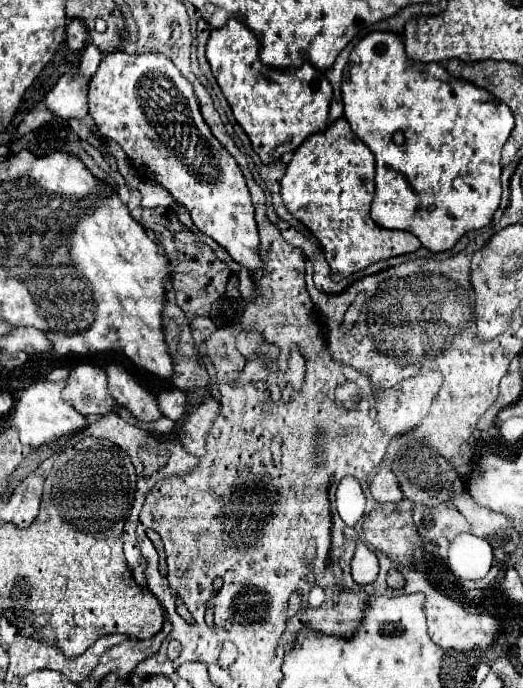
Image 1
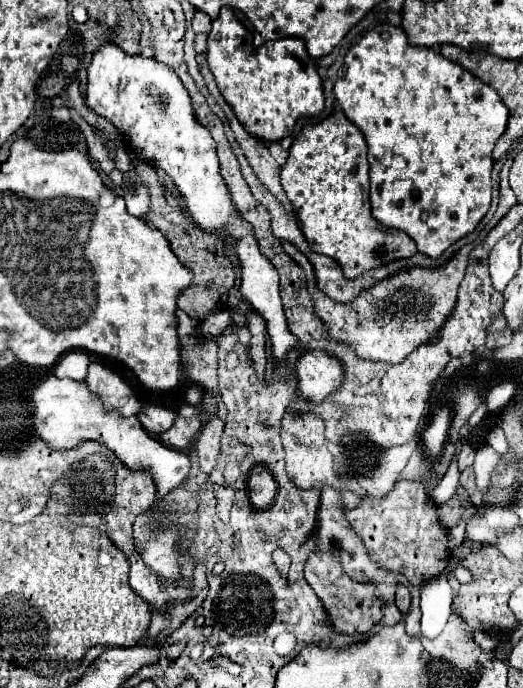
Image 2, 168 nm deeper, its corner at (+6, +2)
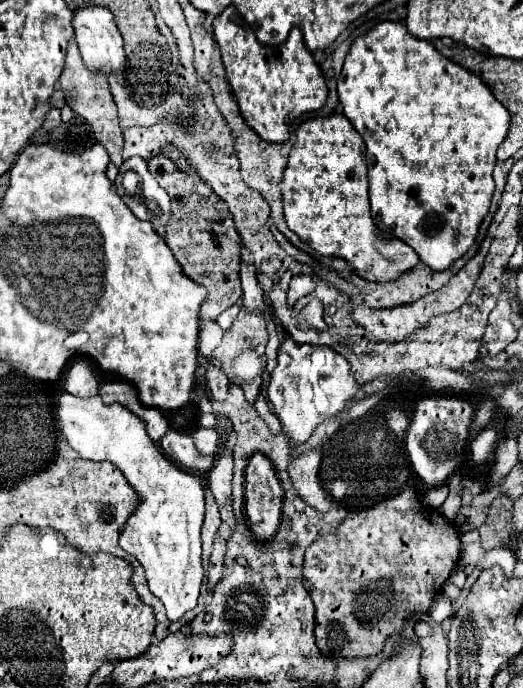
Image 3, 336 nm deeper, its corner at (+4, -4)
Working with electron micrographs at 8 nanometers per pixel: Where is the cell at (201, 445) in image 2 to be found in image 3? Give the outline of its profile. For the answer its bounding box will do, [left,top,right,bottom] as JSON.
[208,449,236,533]

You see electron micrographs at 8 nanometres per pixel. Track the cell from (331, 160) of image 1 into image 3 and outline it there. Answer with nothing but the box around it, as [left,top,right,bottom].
[282,113,420,283]

